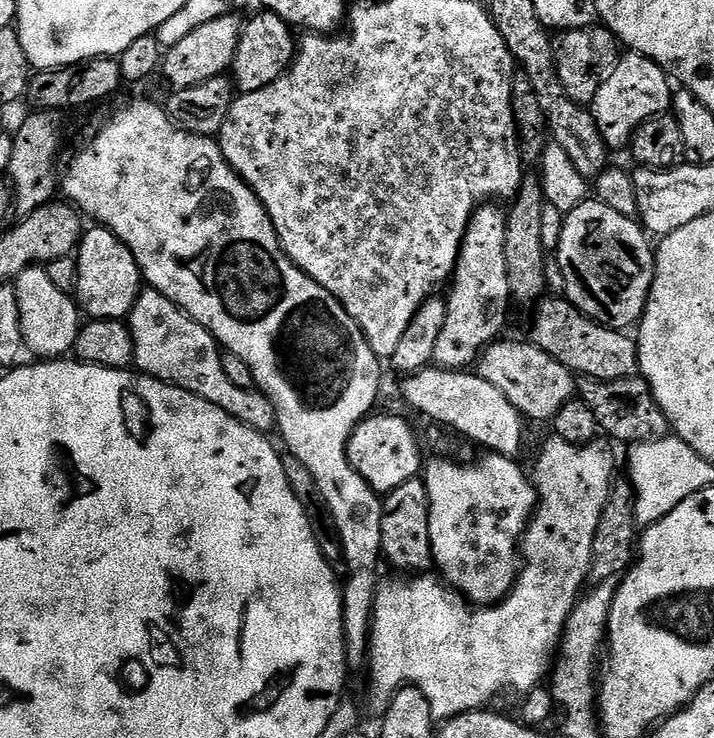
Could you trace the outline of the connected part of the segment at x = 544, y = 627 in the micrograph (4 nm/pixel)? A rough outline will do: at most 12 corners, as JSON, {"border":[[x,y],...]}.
{"border":[[555,434],[519,577],[473,607],[439,575],[376,590],[368,704],[437,721],[527,694],[592,568],[612,456]]}

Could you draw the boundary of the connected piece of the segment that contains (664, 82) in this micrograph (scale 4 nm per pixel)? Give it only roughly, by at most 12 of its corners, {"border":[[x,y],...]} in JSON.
{"border":[[621,55],[590,111],[609,149],[671,109],[650,58]]}

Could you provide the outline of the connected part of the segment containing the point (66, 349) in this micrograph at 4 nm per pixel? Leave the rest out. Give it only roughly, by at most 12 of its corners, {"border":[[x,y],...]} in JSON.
{"border":[[47,267],[15,278],[25,349],[75,349],[82,312]]}

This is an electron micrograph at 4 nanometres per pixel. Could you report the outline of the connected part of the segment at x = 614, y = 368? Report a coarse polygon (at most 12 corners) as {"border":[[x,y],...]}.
{"border":[[566,298],[535,305],[531,343],[577,377],[624,380],[635,339]]}

